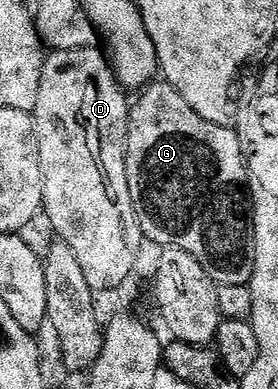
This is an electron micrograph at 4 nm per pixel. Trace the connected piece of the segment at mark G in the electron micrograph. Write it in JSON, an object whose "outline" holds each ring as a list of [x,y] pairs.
{"outline":[[[153,81],[137,95],[140,96],[137,97],[136,101],[134,99],[134,102],[129,106],[128,148],[125,161],[130,193],[133,195],[133,203],[136,206],[142,229],[144,230],[144,238],[151,240],[153,244],[159,245],[164,249],[177,247],[186,253],[190,253],[208,270],[209,277],[220,287],[225,287],[226,285],[249,286],[252,282],[254,261],[256,260],[252,237],[254,211],[250,206],[248,192],[248,164],[244,154],[244,145],[240,141],[239,134],[232,127],[214,125],[210,121],[198,117],[198,113],[194,113],[194,109],[182,97],[182,93],[178,93],[178,89],[174,89],[174,85],[170,85],[166,81]]]}

